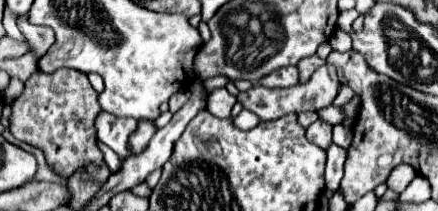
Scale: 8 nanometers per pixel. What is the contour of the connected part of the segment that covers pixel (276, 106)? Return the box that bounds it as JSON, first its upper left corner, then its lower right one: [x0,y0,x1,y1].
[238,65,338,121]

